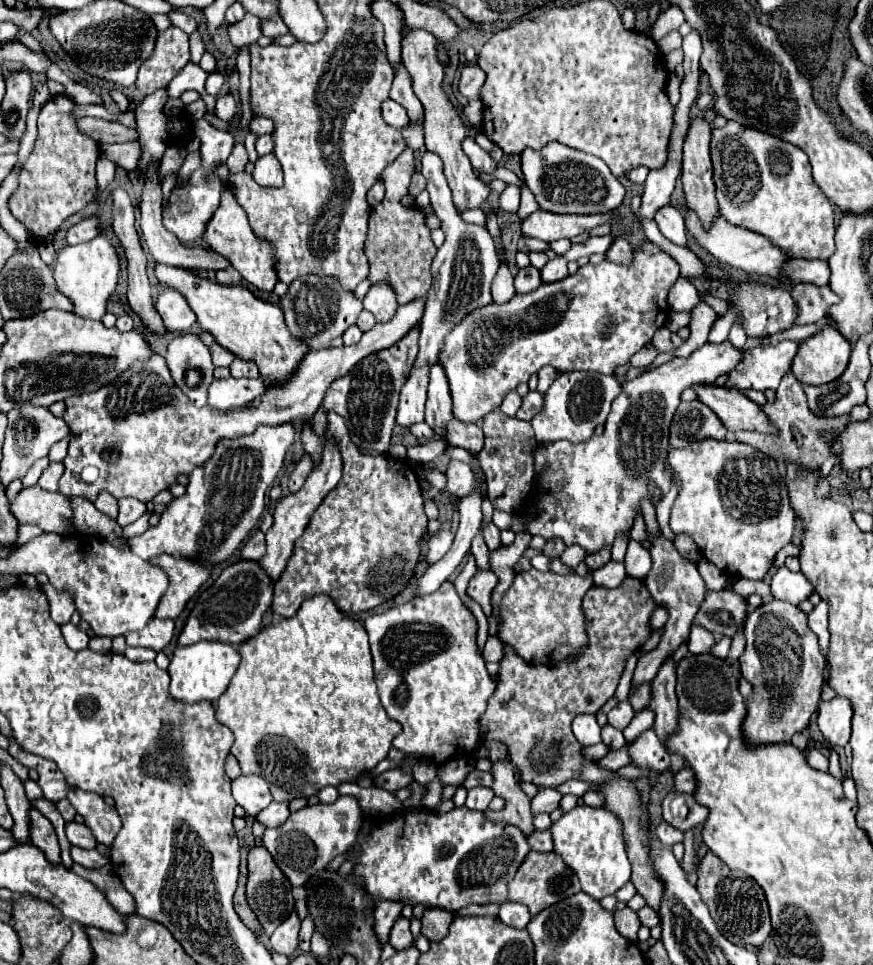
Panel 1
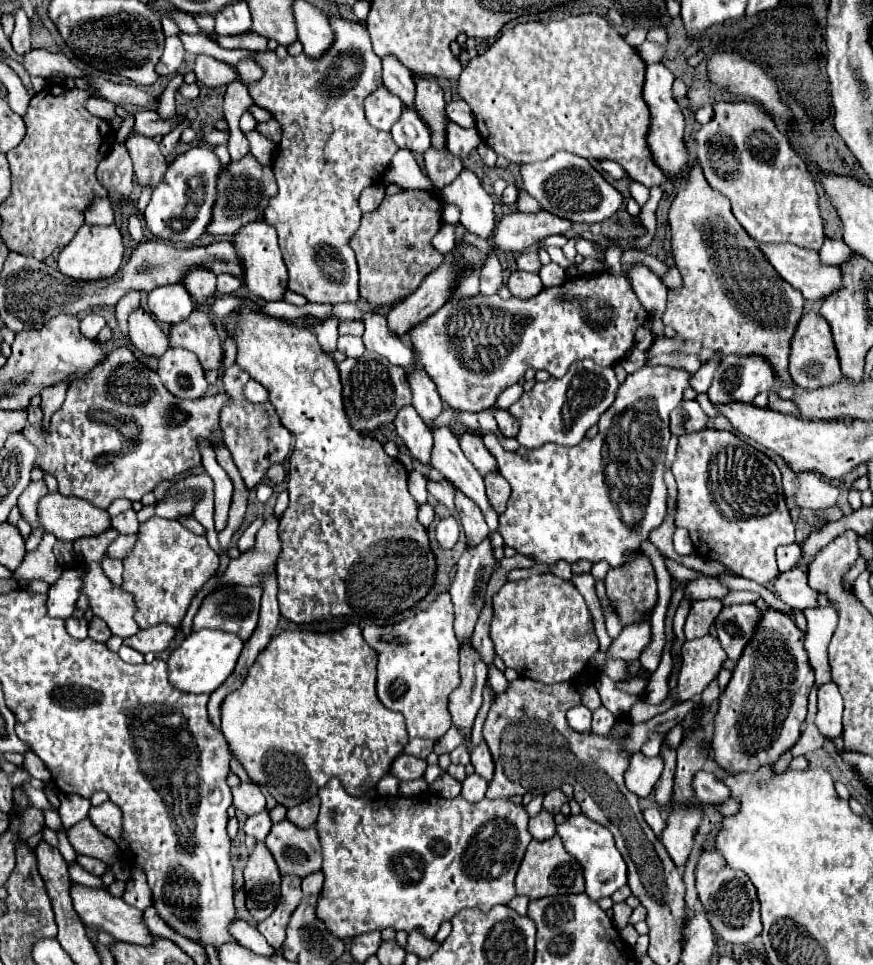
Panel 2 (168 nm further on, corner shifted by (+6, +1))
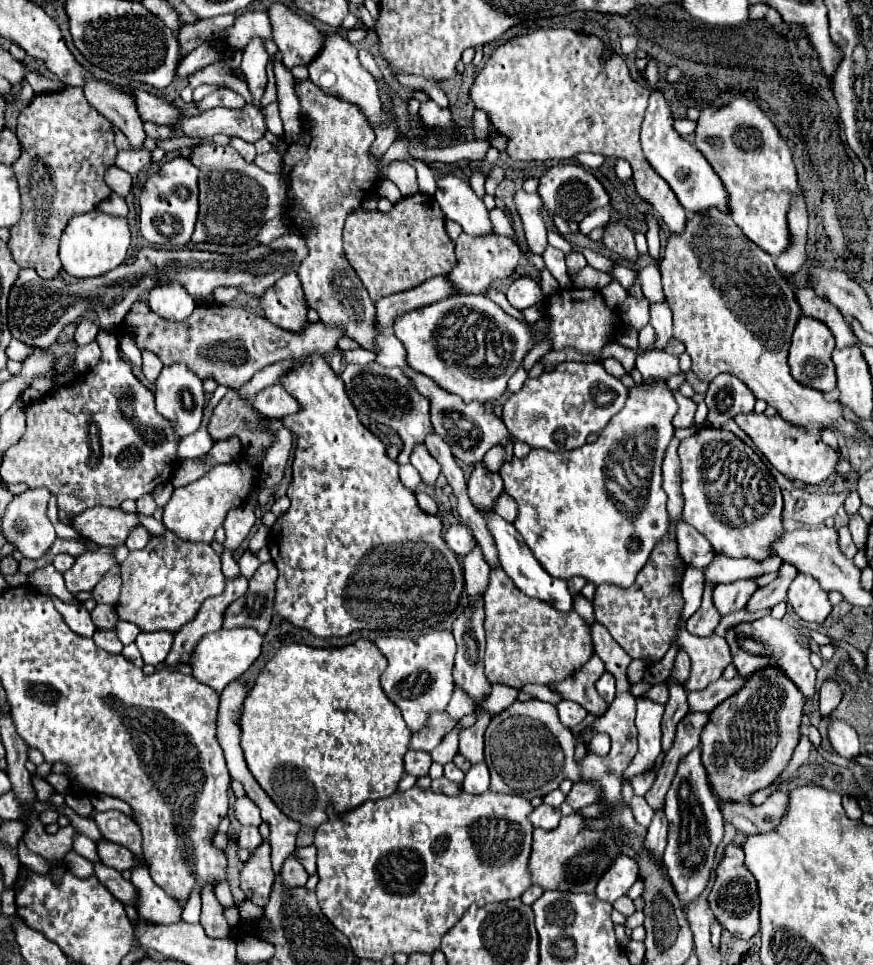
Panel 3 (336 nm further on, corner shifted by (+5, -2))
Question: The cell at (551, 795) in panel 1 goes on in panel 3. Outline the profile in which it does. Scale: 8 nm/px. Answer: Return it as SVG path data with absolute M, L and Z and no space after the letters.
M578 782L572 786L572 790L568 792L566 796L566 802L574 808L574 810L580 810L588 804L594 804L598 800L598 788L592 786L590 782Z

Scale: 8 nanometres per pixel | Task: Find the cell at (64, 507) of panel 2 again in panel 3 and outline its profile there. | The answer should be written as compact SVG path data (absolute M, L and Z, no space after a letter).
M88 508L76 514L70 526L86 540L96 546L120 546L124 538L132 530L132 526L140 524L136 514L128 514L120 508Z

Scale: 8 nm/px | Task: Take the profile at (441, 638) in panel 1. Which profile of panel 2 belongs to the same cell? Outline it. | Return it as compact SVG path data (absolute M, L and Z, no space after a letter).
M439 595L427 611L419 611L407 621L395 625L367 625L365 641L377 651L377 695L379 701L405 715L409 737L437 741L451 727L447 697L459 685L459 643L453 631L451 597Z

